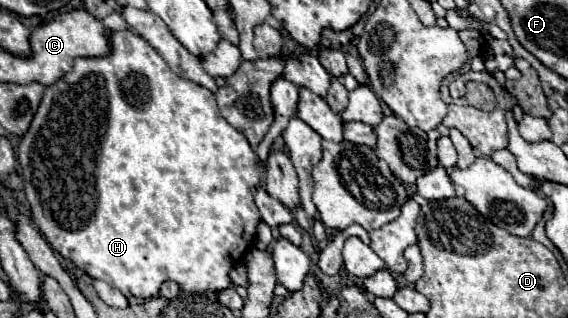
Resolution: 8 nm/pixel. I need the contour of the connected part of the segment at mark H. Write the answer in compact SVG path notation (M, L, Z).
M116 30L108 36L110 54L100 58L76 58L74 68L64 74L60 80L50 84L44 90L42 102L34 114L34 120L28 132L22 136L18 146L18 162L22 166L24 176L24 192L32 210L32 220L38 224L50 246L60 252L64 258L72 260L80 270L90 274L96 280L104 280L110 286L118 288L126 298L154 298L162 282L172 280L184 292L220 292L226 290L232 282L228 272L236 264L236 260L246 252L256 234L256 226L262 220L260 212L254 204L254 192L264 182L264 162L250 148L248 140L232 128L220 114L214 94L196 84L172 74L170 66L160 58L160 54L138 34L132 30Z

